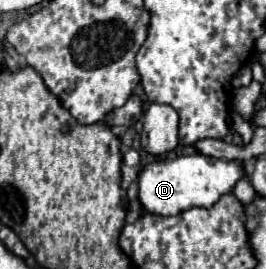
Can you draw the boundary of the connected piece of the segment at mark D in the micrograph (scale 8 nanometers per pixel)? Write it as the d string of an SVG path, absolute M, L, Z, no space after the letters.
M202 154L178 156L178 158L164 158L152 164L146 164L138 174L138 188L140 188L140 204L158 216L176 216L190 208L210 208L220 200L220 196L230 194L234 184L244 176L244 170L238 162L232 160L218 160Z

